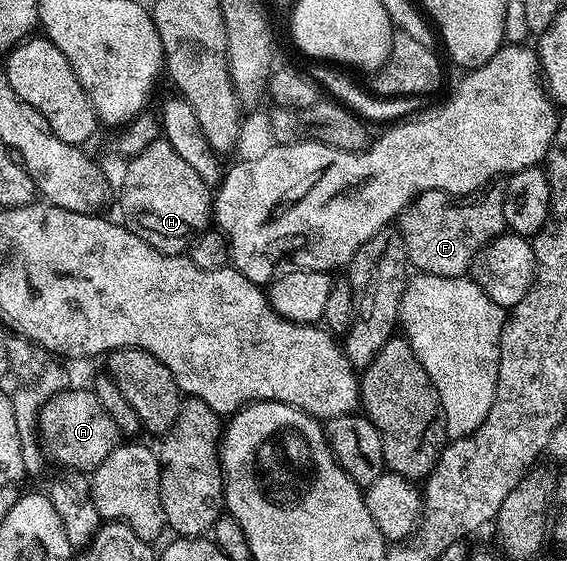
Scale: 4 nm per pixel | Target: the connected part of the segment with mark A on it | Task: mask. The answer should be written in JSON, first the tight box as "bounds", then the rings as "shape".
{"bounds":[39,388,121,472],"shape":[[[68,388],[54,394],[39,414],[39,428],[48,443],[55,442],[55,454],[64,462],[62,465],[72,470],[90,472],[97,469],[101,460],[105,460],[105,456],[109,456],[109,452],[113,452],[113,448],[121,442],[117,424],[98,402],[95,393],[87,388]]]}

